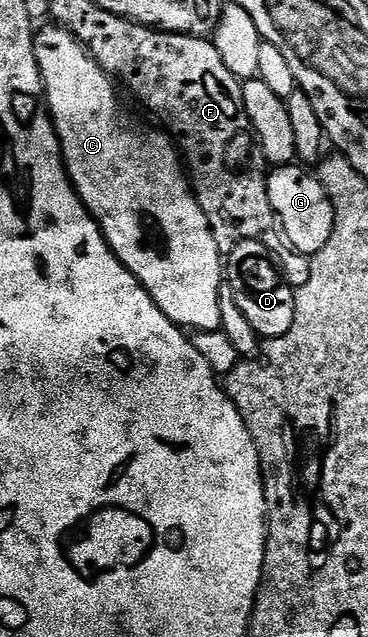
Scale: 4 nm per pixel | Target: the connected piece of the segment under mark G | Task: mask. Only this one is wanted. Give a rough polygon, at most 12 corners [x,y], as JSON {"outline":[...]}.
{"outline":[[269,171],[268,200],[305,256],[328,244],[334,209],[317,173]]}

